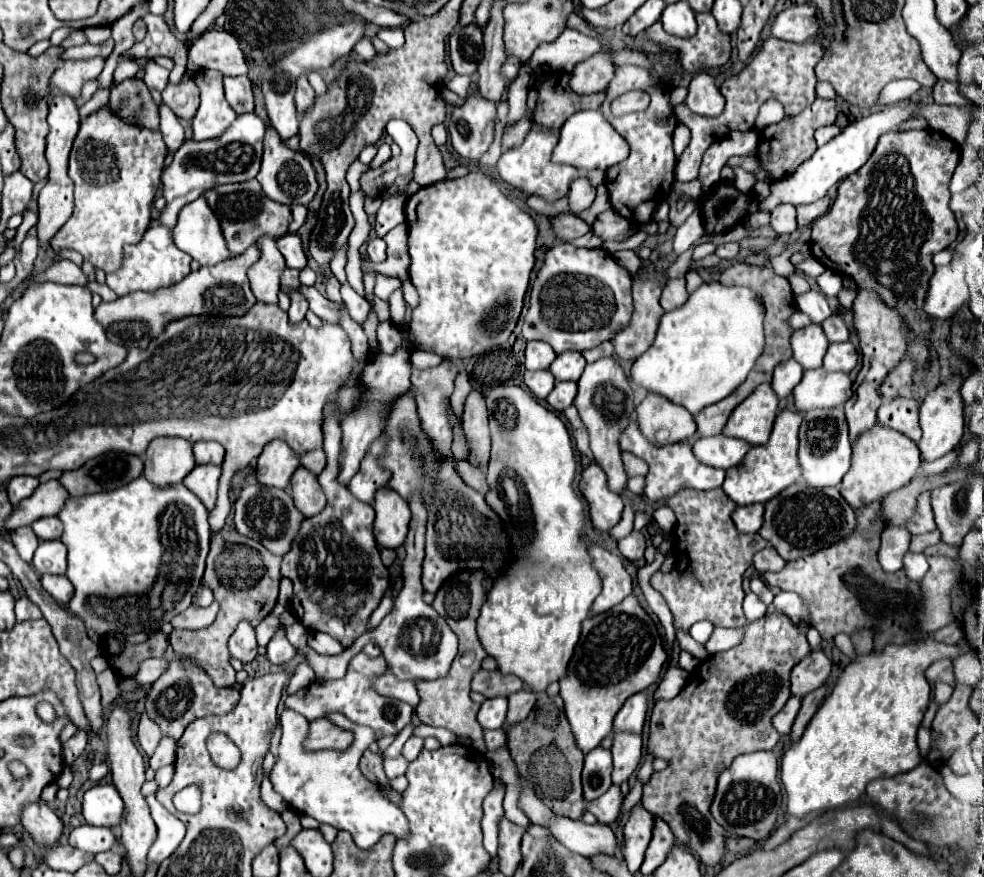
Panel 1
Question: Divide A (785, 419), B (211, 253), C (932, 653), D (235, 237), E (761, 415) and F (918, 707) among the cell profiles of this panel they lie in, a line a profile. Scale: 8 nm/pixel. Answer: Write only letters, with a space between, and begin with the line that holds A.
A
B
C F
D
E

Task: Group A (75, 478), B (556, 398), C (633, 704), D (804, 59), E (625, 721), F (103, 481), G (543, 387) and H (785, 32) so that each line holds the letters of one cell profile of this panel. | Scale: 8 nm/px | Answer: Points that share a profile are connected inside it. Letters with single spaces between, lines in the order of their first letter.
A F
B
C E
D
G
H

